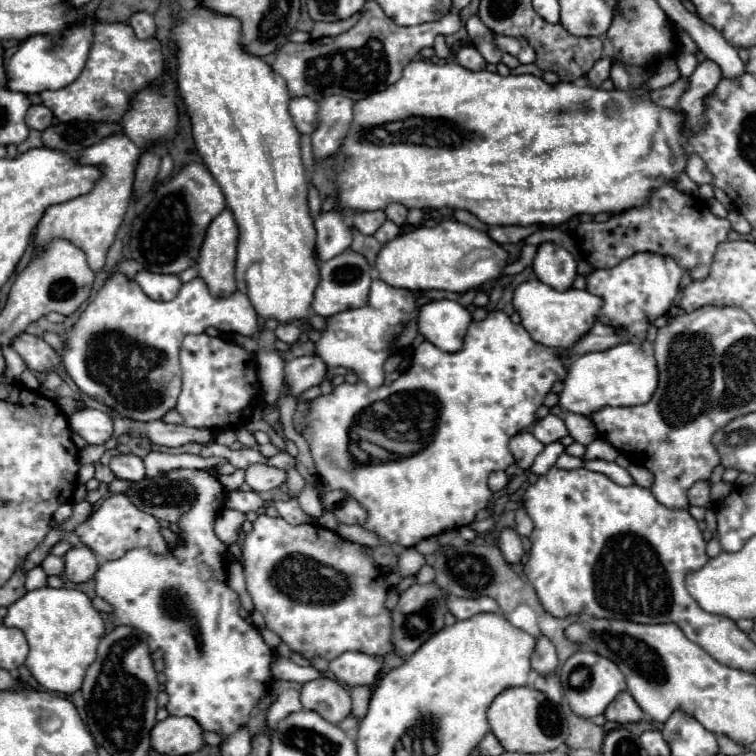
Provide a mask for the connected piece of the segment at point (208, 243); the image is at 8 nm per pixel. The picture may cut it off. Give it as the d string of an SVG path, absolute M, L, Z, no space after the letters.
M223 210L207 228L199 248L197 270L215 298L227 298L237 290L235 280L237 224L229 210Z

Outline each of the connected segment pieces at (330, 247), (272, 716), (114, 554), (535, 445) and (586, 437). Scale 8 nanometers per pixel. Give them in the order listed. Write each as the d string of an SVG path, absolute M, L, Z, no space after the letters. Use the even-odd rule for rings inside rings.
M339 210L319 214L315 218L315 230L317 230L315 254L317 260L321 262L339 256L351 246L351 230L343 222L343 214Z
M275 680L271 684L271 690L277 692L277 700L271 704L269 712L267 712L267 728L269 728L269 736L273 736L277 724L287 718L293 712L299 712L303 706L299 702L299 694L301 694L301 684L299 682L285 682L285 680Z
M113 494L107 500L103 500L97 506L97 510L89 516L89 520L83 522L75 532L81 538L81 542L95 550L95 554L101 560L117 560L131 548L139 546L151 546L151 550L155 552L167 550L167 544L159 532L159 522L151 514L143 514L143 510L133 506L125 494Z
M521 432L509 442L509 450L515 456L515 464L521 468L531 468L533 460L537 458L537 454L541 454L543 448L545 446L531 432Z
M567 412L565 416L567 416L565 426L567 426L567 430L569 430L569 434L573 436L575 442L579 442L583 446L589 446L597 438L597 430L595 430L591 418L577 416L577 414L571 414L571 412Z

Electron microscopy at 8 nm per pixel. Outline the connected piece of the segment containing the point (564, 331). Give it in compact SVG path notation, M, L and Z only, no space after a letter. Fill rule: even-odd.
M527 280L517 286L513 296L513 306L521 316L523 328L531 338L549 348L567 348L573 346L593 324L601 308L601 298L589 294L587 290L555 290L539 280Z

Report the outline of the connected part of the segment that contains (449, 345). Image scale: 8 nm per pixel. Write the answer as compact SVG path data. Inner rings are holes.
M437 300L421 306L417 324L419 334L427 342L443 352L453 354L463 348L463 338L471 320L469 310L455 300Z

